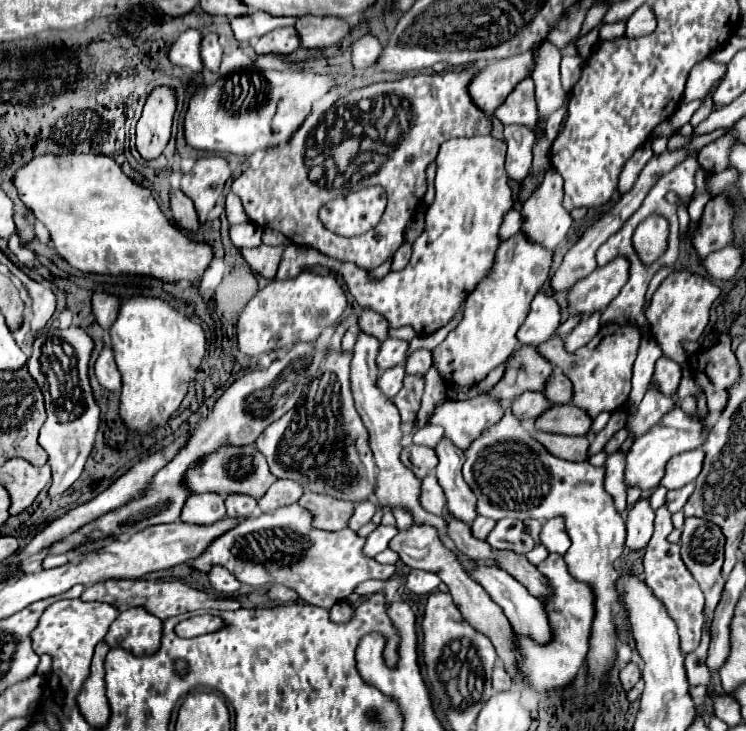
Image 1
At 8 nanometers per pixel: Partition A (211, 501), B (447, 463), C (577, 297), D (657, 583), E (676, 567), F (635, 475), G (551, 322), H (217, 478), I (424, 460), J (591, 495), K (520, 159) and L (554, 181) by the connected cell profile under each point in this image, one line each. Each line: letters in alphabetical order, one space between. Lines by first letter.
A
B
C
D E
F
G
H
I
J
K
L

